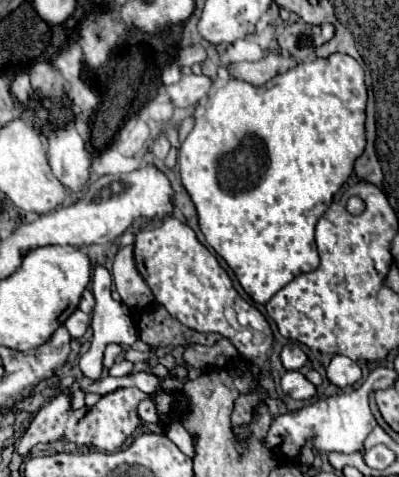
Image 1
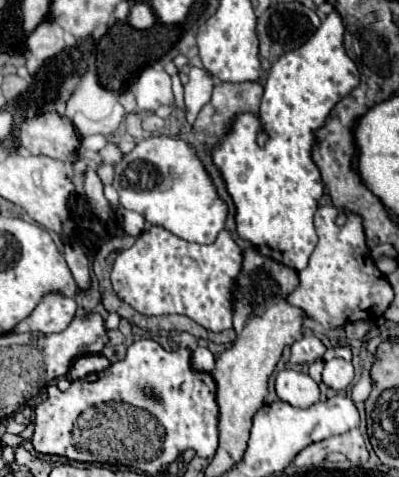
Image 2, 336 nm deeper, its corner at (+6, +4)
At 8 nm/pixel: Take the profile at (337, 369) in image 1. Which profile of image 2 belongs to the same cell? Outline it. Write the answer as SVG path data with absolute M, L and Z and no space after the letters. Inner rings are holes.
M331 359L323 367L323 383L333 391L345 391L353 381L353 365L345 359Z

